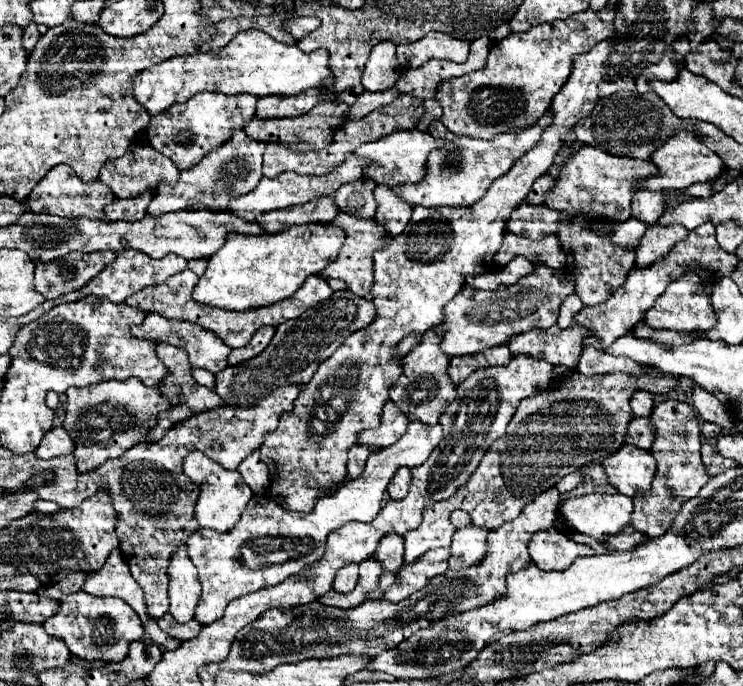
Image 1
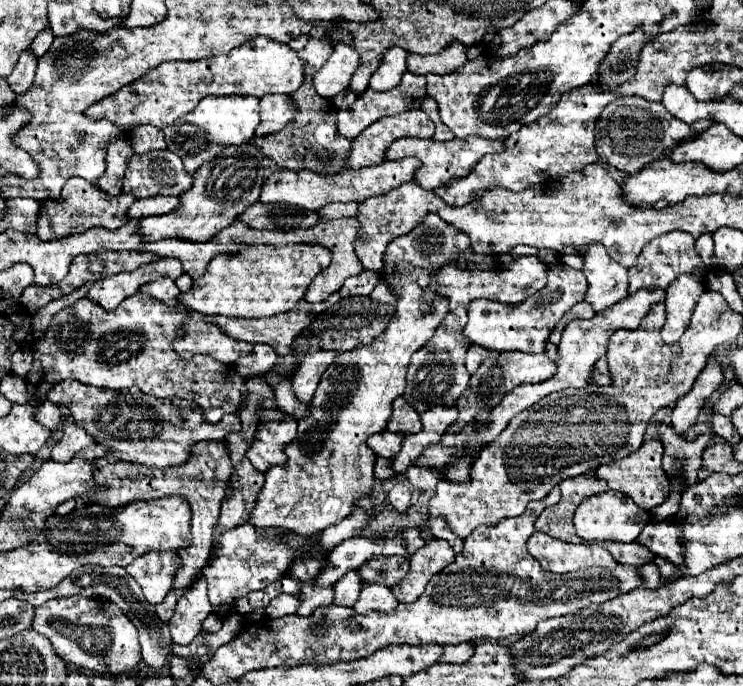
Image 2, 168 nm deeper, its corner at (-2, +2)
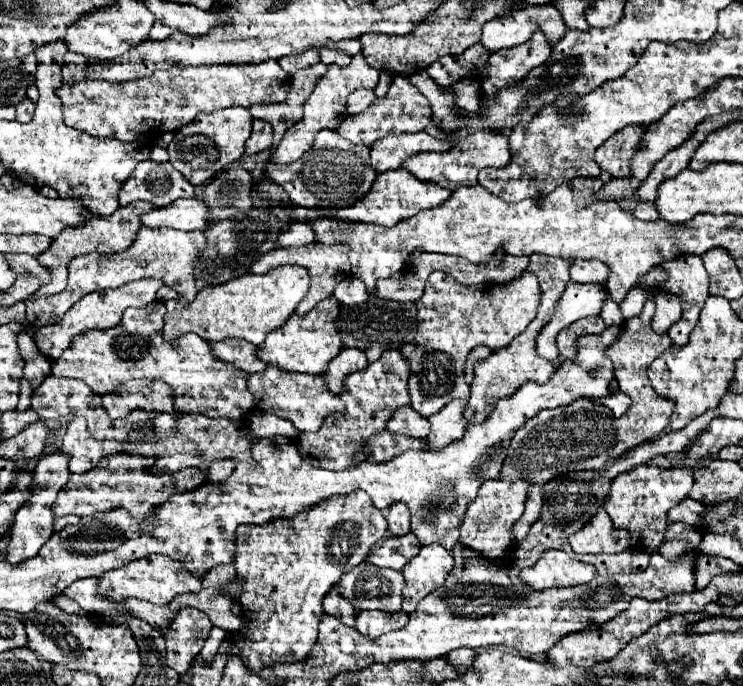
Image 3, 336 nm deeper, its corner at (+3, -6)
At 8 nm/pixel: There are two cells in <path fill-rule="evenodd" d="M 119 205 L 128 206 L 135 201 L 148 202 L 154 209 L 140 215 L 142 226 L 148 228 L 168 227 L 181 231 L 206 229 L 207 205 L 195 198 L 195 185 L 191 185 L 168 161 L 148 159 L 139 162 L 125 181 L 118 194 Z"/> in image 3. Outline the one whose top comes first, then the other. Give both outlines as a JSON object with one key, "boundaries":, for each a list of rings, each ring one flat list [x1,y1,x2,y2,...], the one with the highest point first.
{"boundaries":[[[152,159,137,164,118,194,120,206,142,201,154,207,162,207,178,199,194,197,195,185,191,185,172,164]],[[197,198,178,199,167,206,154,207,140,215,142,226,168,227,181,231,206,229,207,205]]]}

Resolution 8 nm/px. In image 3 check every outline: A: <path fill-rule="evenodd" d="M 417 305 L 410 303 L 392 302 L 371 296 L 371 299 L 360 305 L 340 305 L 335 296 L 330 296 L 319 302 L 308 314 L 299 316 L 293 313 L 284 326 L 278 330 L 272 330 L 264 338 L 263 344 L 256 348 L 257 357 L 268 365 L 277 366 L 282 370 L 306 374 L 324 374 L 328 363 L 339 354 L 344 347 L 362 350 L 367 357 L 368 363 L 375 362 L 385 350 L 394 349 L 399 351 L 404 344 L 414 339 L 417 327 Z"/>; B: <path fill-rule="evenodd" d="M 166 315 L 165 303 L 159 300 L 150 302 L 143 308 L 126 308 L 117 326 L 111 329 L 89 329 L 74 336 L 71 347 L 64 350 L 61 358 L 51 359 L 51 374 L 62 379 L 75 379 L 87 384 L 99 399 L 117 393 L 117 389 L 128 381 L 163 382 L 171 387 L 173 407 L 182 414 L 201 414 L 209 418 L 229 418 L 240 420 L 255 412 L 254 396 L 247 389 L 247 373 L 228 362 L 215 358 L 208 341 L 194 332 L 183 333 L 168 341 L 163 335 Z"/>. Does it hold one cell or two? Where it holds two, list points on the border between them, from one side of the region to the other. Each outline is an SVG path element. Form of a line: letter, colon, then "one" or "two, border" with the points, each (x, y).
A: two, border (341, 306), (339, 313), (333, 320), (333, 325), (343, 347)
B: one

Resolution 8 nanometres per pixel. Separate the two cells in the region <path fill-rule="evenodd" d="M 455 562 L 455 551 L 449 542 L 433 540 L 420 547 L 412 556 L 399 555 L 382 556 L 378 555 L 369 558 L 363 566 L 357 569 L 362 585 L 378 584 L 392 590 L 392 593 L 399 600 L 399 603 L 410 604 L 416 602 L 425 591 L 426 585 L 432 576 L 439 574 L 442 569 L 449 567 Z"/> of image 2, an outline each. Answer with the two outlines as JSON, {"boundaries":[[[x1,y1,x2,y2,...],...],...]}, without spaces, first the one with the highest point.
{"boundaries":[[[433,540,420,547,415,554,409,556,408,574,396,586,391,588,399,603,416,602,425,591,432,576,455,562,455,551,449,542]],[[378,555,369,558,363,566,357,569,357,572,362,585,378,584,391,589,405,578,409,569,409,557]]]}

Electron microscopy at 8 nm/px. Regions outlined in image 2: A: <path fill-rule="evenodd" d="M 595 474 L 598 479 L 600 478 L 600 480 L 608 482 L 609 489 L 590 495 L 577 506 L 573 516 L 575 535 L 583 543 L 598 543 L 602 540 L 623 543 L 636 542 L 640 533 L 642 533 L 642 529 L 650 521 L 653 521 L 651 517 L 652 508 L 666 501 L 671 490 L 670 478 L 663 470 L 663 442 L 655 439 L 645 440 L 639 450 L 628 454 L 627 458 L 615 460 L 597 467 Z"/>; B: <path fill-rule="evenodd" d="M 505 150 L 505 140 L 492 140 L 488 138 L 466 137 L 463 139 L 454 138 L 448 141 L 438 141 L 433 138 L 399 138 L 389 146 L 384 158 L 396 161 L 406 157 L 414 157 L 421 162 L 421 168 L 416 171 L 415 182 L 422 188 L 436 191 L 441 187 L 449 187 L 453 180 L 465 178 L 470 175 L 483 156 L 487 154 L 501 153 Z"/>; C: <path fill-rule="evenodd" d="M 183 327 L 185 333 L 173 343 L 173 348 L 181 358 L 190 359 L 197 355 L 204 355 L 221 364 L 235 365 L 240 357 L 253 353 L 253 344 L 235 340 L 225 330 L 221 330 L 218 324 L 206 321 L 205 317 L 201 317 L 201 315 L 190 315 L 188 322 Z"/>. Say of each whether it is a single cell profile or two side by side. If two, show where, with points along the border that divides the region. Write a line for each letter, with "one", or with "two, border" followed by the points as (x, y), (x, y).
A: two, border (608, 489), (615, 489), (625, 493), (636, 505), (650, 511)
B: one
C: one

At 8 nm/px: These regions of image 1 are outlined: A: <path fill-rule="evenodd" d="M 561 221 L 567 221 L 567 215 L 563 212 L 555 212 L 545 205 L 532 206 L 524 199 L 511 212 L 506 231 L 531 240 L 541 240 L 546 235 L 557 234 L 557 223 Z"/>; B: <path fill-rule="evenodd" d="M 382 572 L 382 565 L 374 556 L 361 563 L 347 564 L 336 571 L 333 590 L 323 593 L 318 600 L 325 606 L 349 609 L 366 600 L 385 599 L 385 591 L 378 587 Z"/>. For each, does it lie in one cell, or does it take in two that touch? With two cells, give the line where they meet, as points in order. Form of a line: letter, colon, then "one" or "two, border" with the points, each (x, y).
A: one
B: two, border (359, 563), (358, 581), (354, 587), (345, 593), (333, 590)

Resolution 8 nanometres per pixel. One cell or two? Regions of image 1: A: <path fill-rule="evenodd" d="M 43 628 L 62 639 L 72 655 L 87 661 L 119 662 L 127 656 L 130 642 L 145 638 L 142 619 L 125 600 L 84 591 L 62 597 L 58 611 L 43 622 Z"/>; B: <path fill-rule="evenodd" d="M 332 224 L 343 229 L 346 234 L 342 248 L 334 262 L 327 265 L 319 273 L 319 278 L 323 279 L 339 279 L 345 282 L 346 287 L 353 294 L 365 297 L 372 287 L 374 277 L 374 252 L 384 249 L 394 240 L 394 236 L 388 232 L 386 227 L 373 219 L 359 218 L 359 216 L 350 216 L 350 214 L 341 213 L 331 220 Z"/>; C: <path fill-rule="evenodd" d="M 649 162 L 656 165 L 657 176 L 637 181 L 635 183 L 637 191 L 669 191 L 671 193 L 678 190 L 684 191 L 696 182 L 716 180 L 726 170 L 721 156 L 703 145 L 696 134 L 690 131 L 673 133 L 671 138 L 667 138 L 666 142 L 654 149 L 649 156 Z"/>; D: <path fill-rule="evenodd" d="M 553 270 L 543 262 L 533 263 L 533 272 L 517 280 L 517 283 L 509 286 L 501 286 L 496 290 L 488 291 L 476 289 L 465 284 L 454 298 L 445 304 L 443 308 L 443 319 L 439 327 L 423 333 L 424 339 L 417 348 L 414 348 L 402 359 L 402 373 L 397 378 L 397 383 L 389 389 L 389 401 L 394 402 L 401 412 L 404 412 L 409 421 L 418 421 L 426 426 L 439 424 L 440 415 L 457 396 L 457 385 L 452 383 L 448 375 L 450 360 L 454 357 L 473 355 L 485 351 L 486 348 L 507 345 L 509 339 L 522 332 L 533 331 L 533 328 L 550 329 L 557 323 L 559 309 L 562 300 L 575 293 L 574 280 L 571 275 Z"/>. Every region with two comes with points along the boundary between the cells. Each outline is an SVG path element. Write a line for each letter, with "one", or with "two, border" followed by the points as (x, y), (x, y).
A: one
B: one
C: one
D: two, border (440, 325), (443, 334), (439, 341), (439, 347), (451, 358)

